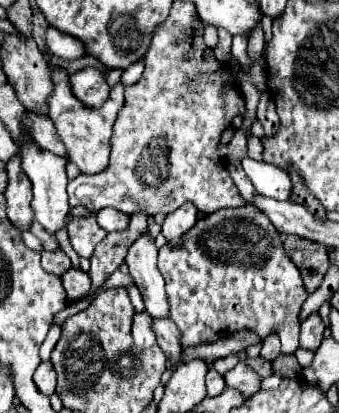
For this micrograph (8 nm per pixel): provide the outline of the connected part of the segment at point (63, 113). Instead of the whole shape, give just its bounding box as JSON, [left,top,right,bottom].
[47,67,123,173]

